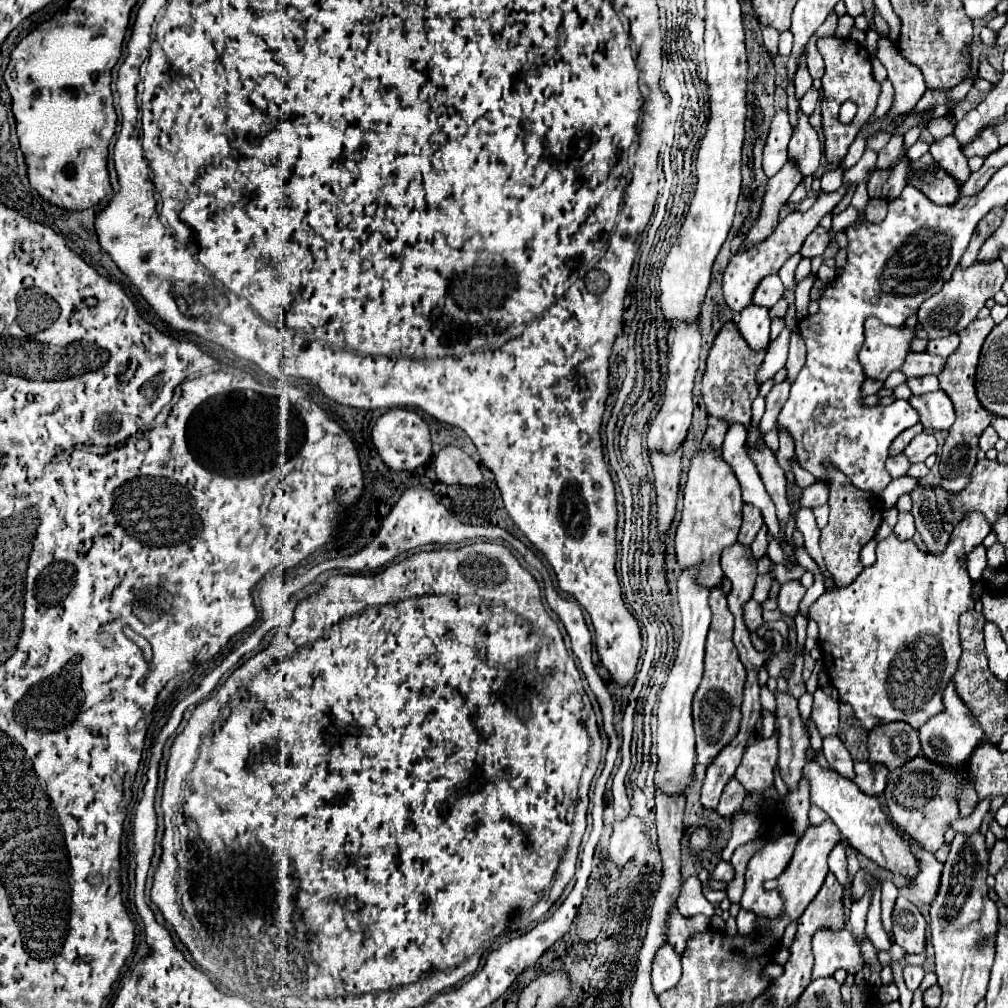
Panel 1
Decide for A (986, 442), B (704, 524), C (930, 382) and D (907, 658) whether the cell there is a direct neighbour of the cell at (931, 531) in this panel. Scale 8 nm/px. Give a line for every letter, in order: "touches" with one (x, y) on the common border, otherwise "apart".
A: apart
B: apart
C: apart
D: touches (943, 550)

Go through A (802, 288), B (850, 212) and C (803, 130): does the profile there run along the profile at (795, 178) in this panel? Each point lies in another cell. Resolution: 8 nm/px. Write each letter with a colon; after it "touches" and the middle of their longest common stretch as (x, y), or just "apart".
A: apart
B: apart
C: touches (797, 166)

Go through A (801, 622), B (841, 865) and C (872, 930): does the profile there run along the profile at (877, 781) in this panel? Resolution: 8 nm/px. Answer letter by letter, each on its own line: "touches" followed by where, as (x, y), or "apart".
A: apart
B: apart
C: apart

